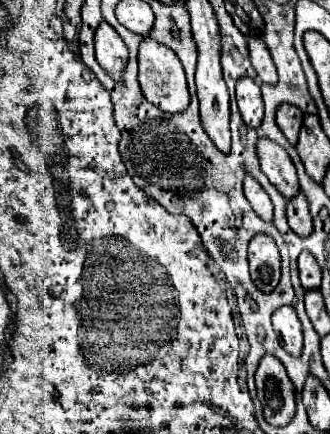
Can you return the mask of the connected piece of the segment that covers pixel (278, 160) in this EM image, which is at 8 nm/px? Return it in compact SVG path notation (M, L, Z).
M259 138L257 142L257 156L261 162L261 170L269 178L269 182L287 198L291 200L293 194L299 192L299 182L295 174L295 166L287 152L279 146L273 144L271 140Z

